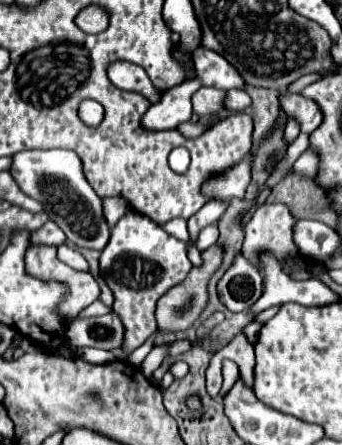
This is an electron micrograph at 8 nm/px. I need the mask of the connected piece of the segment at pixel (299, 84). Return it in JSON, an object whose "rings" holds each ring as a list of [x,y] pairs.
{"rings":[[[312,73],[312,75],[306,75],[306,77],[300,77],[300,79],[297,79],[287,87],[285,93],[299,93],[306,87],[306,85],[310,85],[310,83],[318,81],[320,77],[322,77],[322,73]]]}

